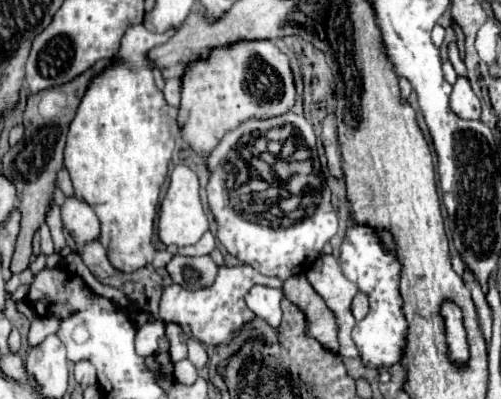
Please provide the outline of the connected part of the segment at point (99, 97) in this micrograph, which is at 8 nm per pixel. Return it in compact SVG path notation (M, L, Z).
M143 25L129 27L117 53L119 63L115 63L115 67L107 67L107 71L91 83L67 133L65 169L71 175L75 197L89 203L97 213L101 223L99 243L105 247L111 265L123 273L133 273L153 261L155 247L151 245L151 235L159 207L159 191L170 173L171 159L183 154L183 144L177 144L180 138L176 138L179 132L177 109L167 105L163 93L155 87L153 73L147 63L147 51L165 43L173 33L175 29L167 33L151 33Z

